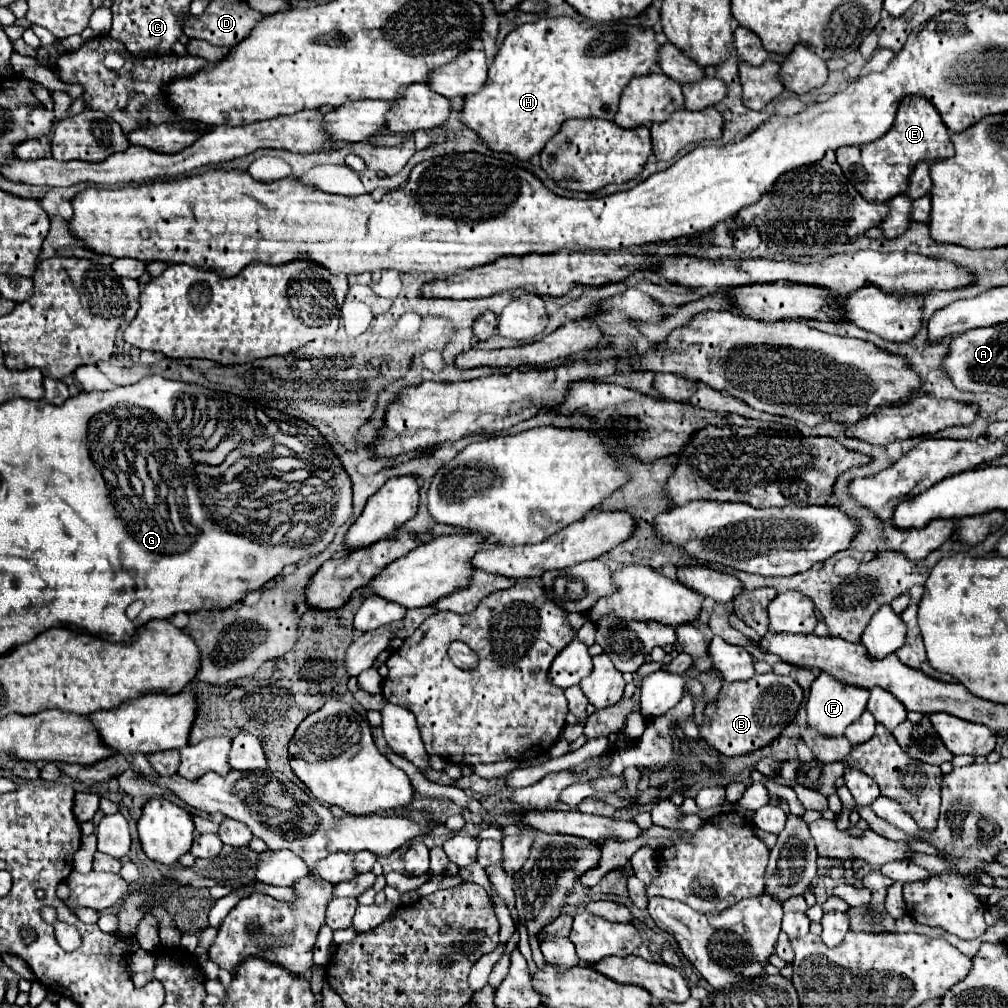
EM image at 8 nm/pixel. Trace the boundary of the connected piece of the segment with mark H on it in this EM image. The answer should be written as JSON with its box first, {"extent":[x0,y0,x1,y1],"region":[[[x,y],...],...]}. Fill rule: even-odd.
{"extent":[461,18,659,160],"region":[[[541,18],[535,24],[515,28],[499,48],[485,88],[473,96],[465,96],[461,122],[479,134],[479,138],[493,152],[507,152],[517,160],[531,160],[539,154],[547,140],[555,136],[561,124],[569,118],[605,118],[613,120],[623,88],[635,76],[645,76],[657,64],[659,46],[651,28],[637,28],[625,24],[597,24],[585,28],[573,18]]]}

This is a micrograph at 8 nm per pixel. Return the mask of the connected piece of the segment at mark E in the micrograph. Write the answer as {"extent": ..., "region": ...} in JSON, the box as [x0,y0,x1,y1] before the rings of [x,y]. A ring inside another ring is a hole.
{"extent":[837,96,953,204],"region":[[[907,96],[907,98],[901,100],[895,122],[885,136],[881,136],[875,142],[863,144],[863,146],[843,146],[843,148],[839,148],[837,150],[837,164],[845,172],[845,178],[857,188],[857,192],[861,192],[861,196],[865,200],[875,202],[875,204],[885,204],[891,198],[895,198],[895,196],[899,196],[907,190],[909,176],[919,162],[935,162],[935,160],[943,160],[943,158],[951,158],[951,156],[953,156],[953,144],[949,140],[949,130],[945,128],[945,124],[943,124],[939,112],[935,110],[935,106],[931,106],[921,96]]]}

